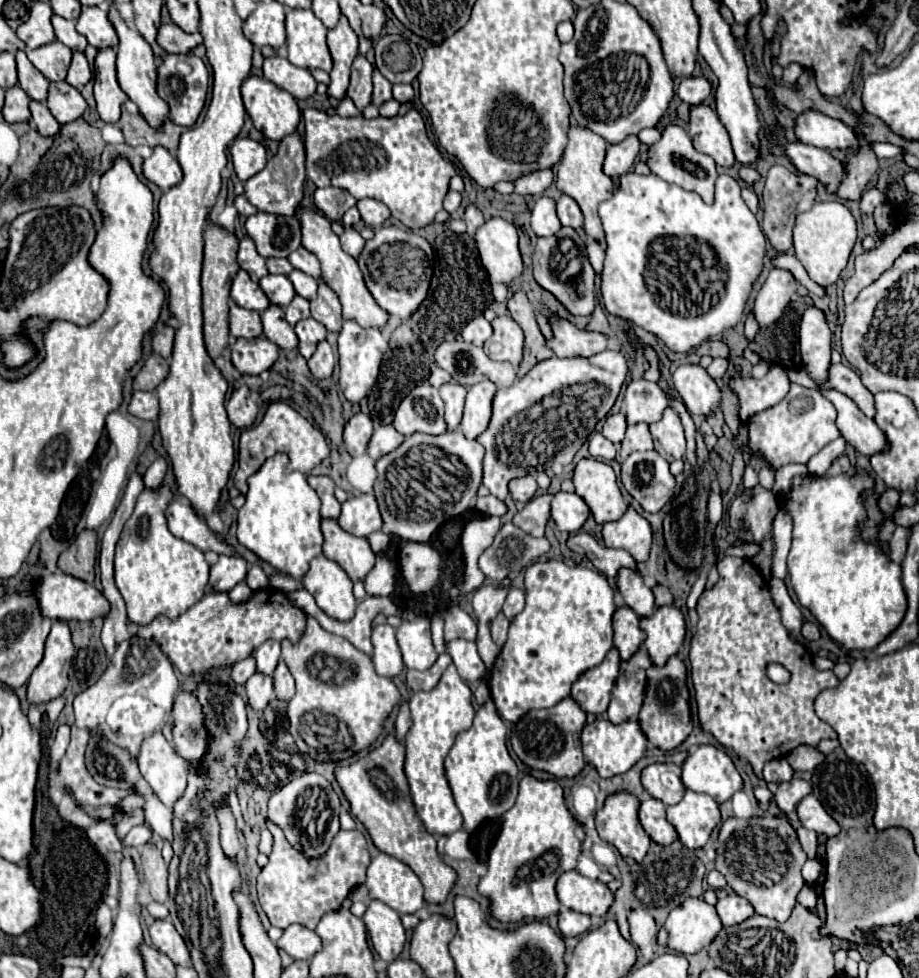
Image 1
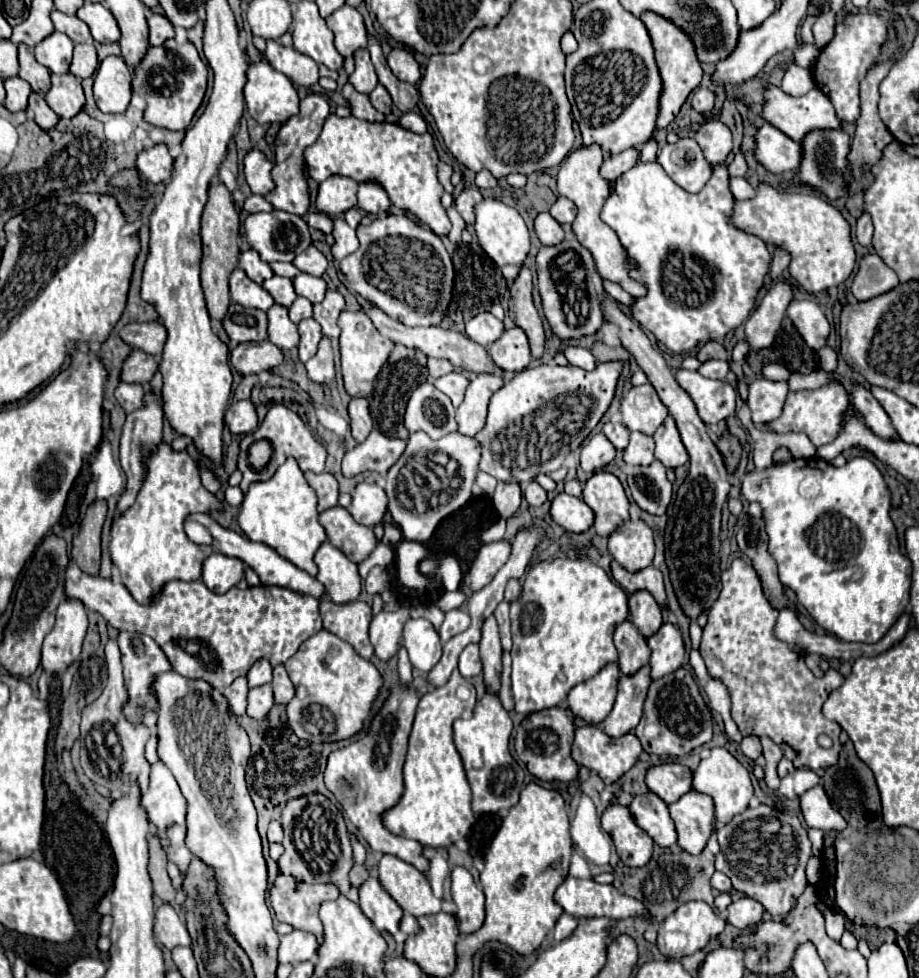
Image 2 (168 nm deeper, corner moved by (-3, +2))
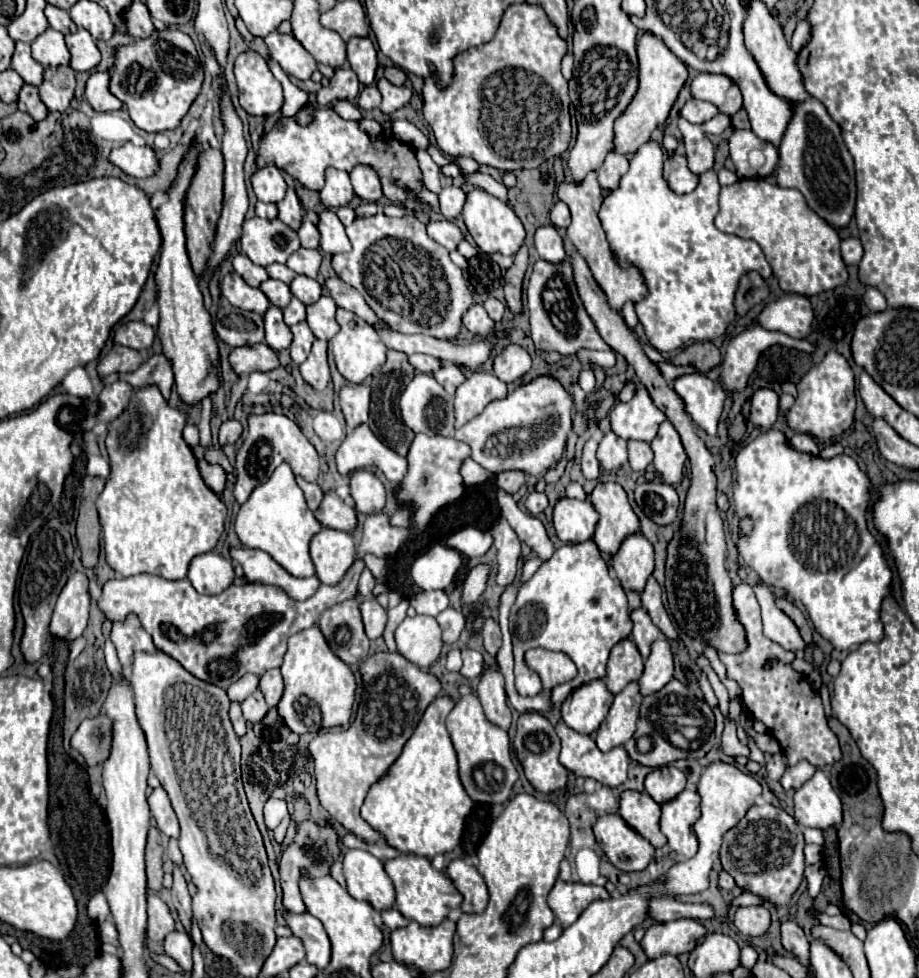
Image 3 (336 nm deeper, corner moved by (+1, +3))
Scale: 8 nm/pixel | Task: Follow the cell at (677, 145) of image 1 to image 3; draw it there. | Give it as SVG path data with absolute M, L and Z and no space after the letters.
M673 154L671 158L665 160L663 178L665 178L665 182L669 184L669 188L675 194L689 194L699 184L699 176L693 174L693 172L689 172L687 160L681 154Z

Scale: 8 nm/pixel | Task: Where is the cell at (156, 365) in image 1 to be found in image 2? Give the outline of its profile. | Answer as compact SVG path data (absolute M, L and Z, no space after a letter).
M135 349L127 361L123 363L123 373L121 373L121 381L125 383L139 383L139 385L149 385L155 371L159 369L159 363L153 355Z

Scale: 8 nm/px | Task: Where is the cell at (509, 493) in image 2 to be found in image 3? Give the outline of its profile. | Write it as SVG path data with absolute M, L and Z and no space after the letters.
M507 470L507 472L501 472L497 476L497 486L507 490L509 494L515 494L525 482L525 474L521 470Z

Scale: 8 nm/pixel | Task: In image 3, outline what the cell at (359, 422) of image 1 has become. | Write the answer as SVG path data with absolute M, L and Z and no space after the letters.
M347 384L341 388L339 404L341 404L341 412L347 420L347 428L355 428L357 424L367 422L369 402L371 402L369 384Z

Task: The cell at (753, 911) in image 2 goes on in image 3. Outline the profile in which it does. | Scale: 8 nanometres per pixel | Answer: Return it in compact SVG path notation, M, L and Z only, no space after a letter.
M747 906L747 908L737 908L733 924L743 936L765 936L769 934L771 926L771 914L765 906Z

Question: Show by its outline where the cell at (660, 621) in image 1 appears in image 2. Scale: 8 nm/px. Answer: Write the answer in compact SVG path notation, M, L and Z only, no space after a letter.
M663 623L657 633L647 637L647 645L651 649L651 677L663 677L665 673L673 673L683 665L685 659L685 643L681 629L673 623Z

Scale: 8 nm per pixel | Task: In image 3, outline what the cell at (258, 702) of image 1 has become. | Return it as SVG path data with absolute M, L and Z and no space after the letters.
M255 690L243 704L241 704L241 708L243 708L243 716L245 716L245 720L247 722L259 722L265 714L267 714L267 710L269 710L269 706L265 704L265 698L261 696L261 690Z

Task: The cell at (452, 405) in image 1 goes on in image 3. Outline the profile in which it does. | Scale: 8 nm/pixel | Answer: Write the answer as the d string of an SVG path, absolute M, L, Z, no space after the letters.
M445 364L445 366L441 366L433 376L435 376L435 380L437 380L437 382L439 382L451 396L455 394L457 386L465 382L465 374L463 374L463 370L457 368L455 364Z

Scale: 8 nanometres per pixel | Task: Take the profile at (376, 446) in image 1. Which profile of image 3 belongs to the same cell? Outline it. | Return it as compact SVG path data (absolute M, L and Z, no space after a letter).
M359 424L345 436L337 450L337 470L349 474L369 466L379 468L391 482L401 482L407 474L407 460L379 442L367 424Z

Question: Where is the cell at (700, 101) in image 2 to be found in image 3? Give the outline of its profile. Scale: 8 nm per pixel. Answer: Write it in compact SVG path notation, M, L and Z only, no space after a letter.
M691 98L691 100L687 100L687 104L683 106L681 114L683 114L685 120L689 120L689 122L693 122L693 124L703 124L703 122L711 120L713 116L717 116L719 110L717 110L717 106L711 104L711 102L703 102L703 100L693 100L693 98Z

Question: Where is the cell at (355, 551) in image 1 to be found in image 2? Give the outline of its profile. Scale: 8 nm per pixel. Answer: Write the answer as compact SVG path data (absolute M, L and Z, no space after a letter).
M337 505L319 513L319 521L327 531L329 543L341 549L353 563L361 563L373 553L377 545L373 529L357 525L345 507Z

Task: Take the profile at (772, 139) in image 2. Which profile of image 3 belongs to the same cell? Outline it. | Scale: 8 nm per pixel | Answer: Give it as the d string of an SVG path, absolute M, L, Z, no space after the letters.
M735 130L729 136L729 156L739 178L765 178L775 170L779 160L777 148L765 144L751 130Z

